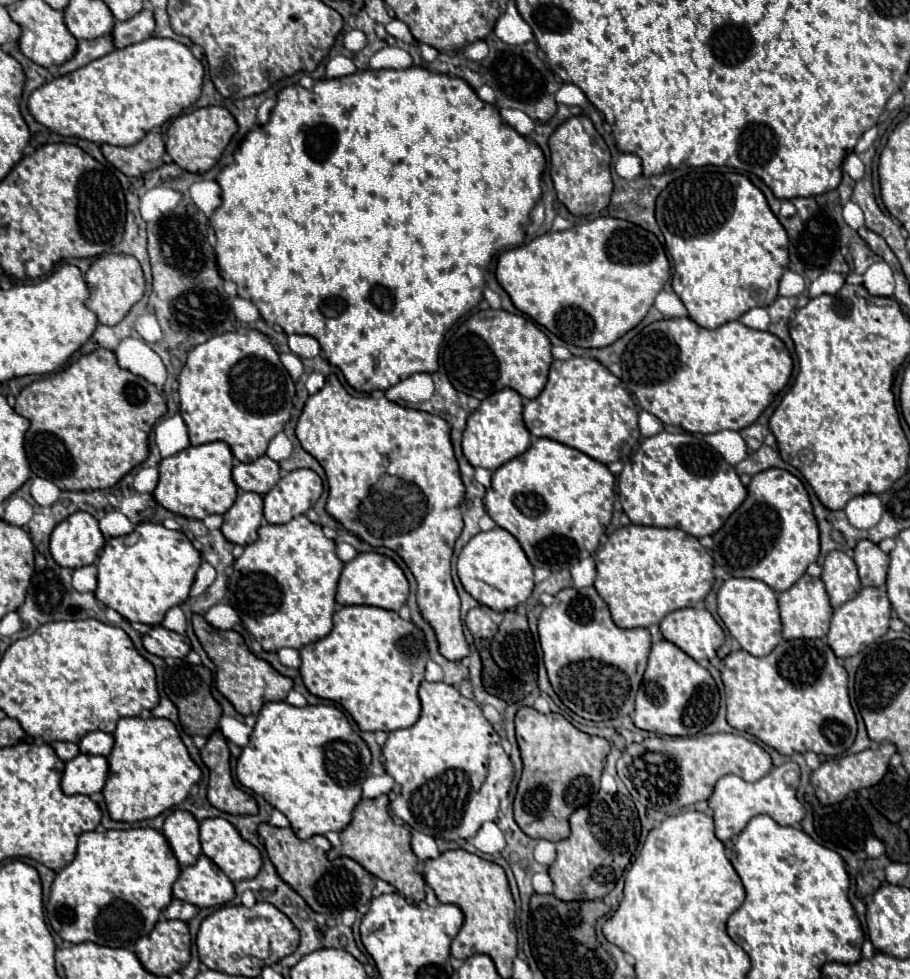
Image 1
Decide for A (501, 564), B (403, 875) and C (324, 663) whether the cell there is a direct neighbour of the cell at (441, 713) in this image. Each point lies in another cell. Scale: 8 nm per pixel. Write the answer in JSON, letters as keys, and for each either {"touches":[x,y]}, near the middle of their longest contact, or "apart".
{"A":"apart","B":{"touches":[394,816]},"C":{"touches":[419,714]}}

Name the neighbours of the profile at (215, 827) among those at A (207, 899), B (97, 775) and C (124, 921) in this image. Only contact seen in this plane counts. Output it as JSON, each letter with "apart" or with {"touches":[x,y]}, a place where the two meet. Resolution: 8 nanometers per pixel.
{"A":{"touches":[218,867]},"B":"apart","C":"apart"}

